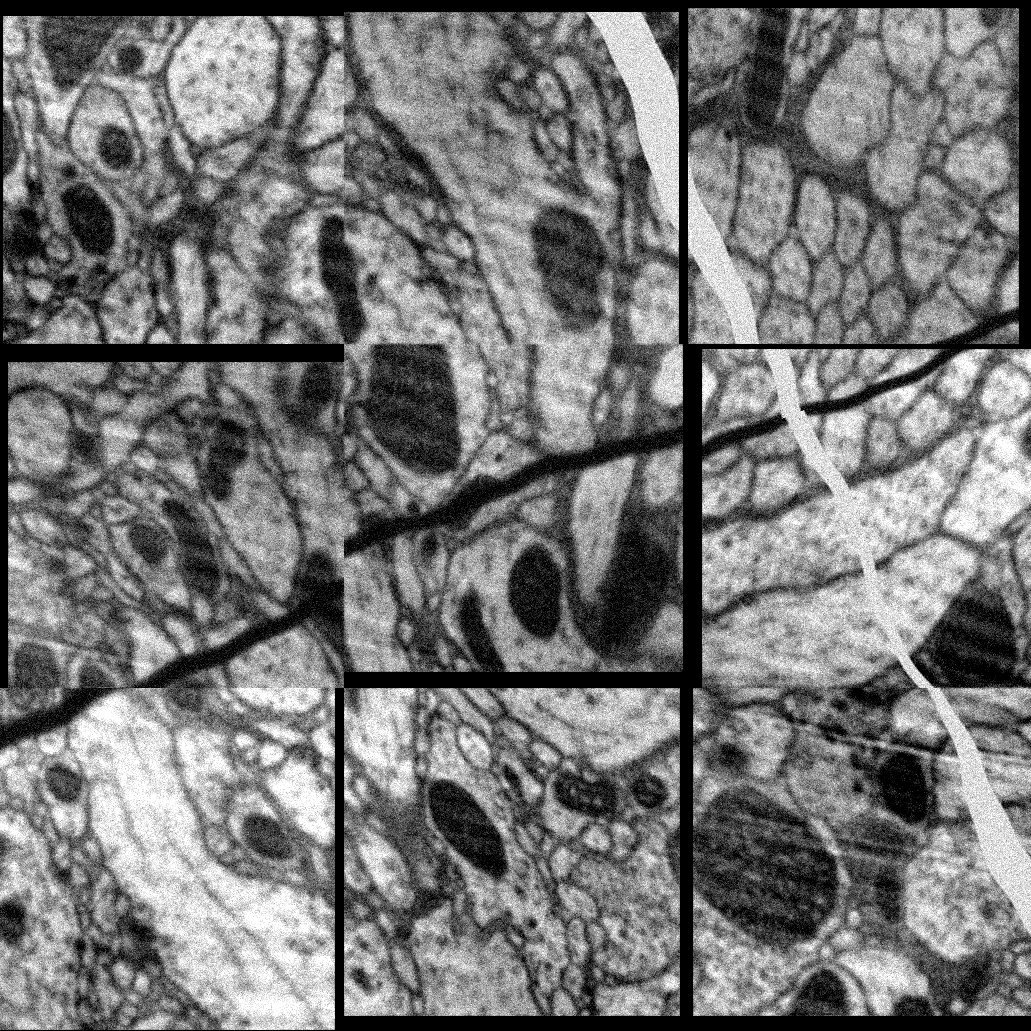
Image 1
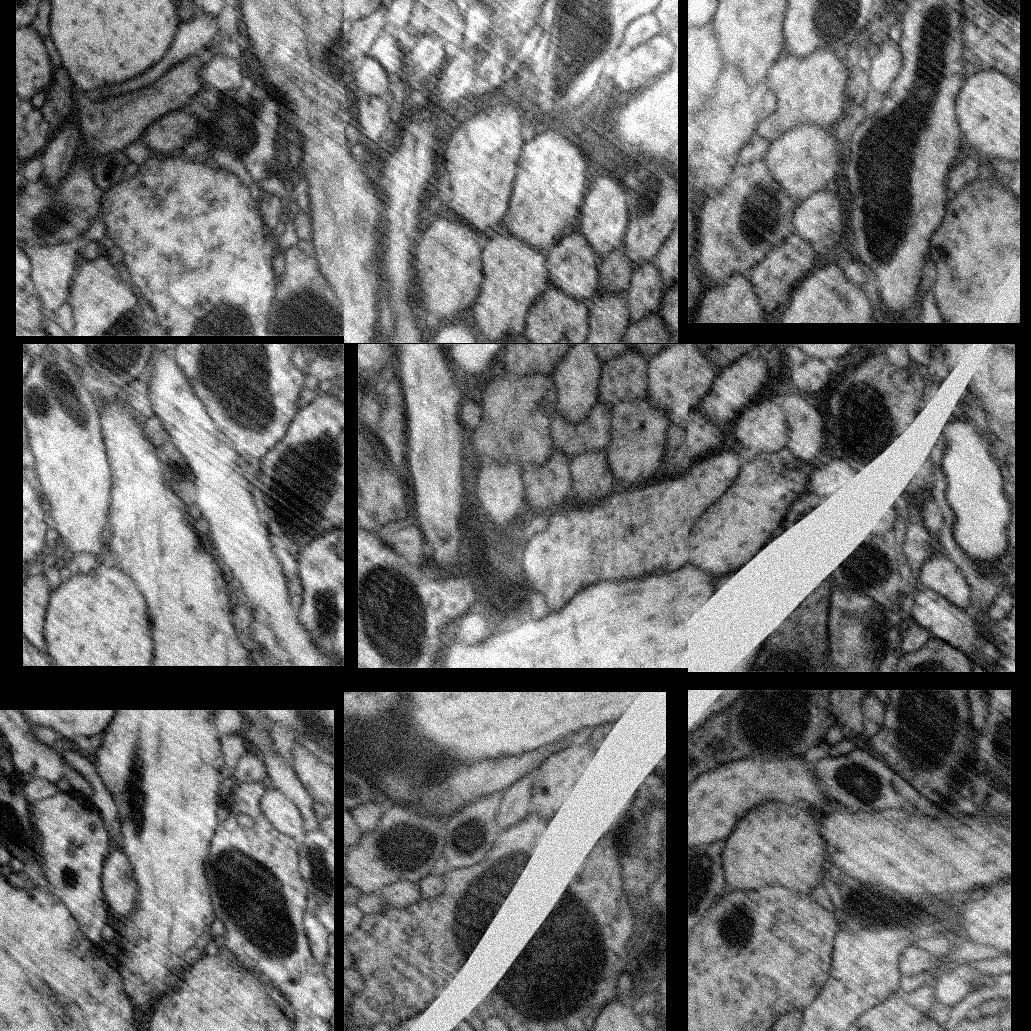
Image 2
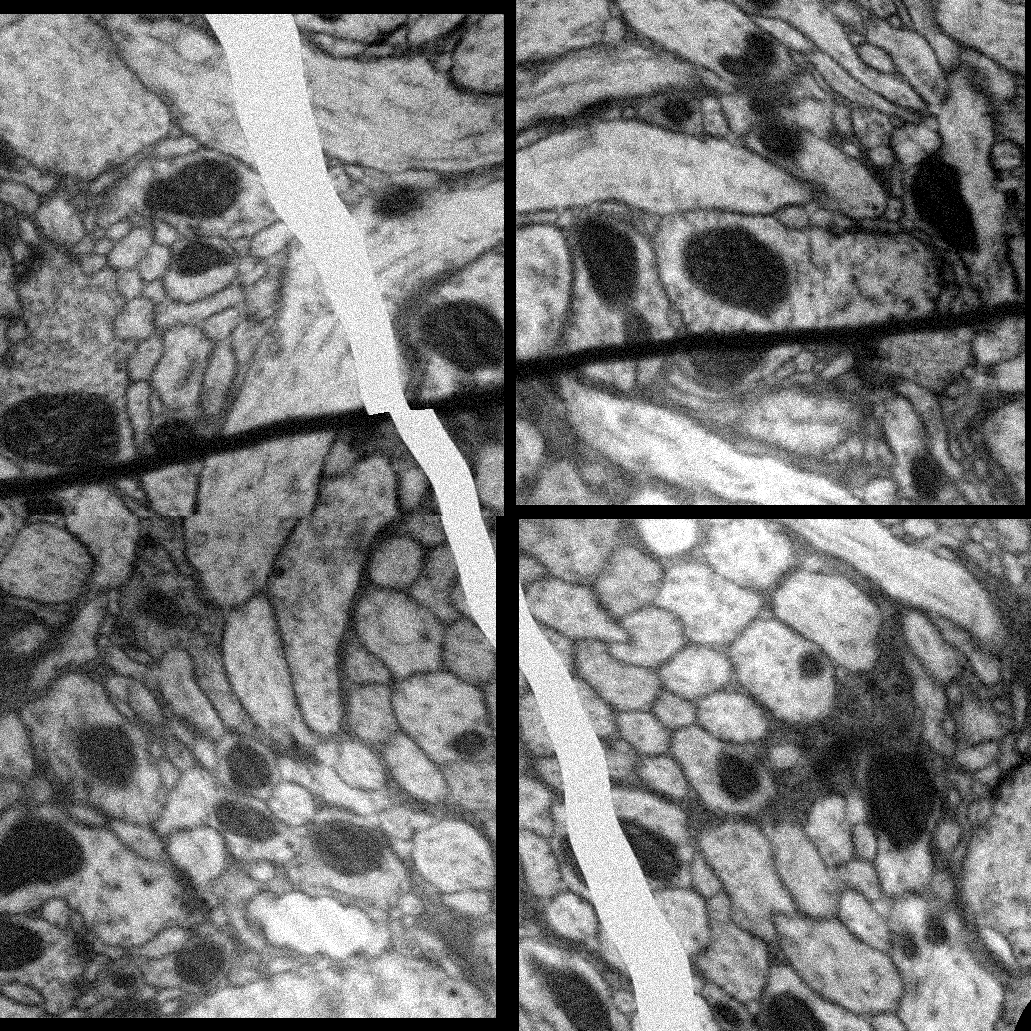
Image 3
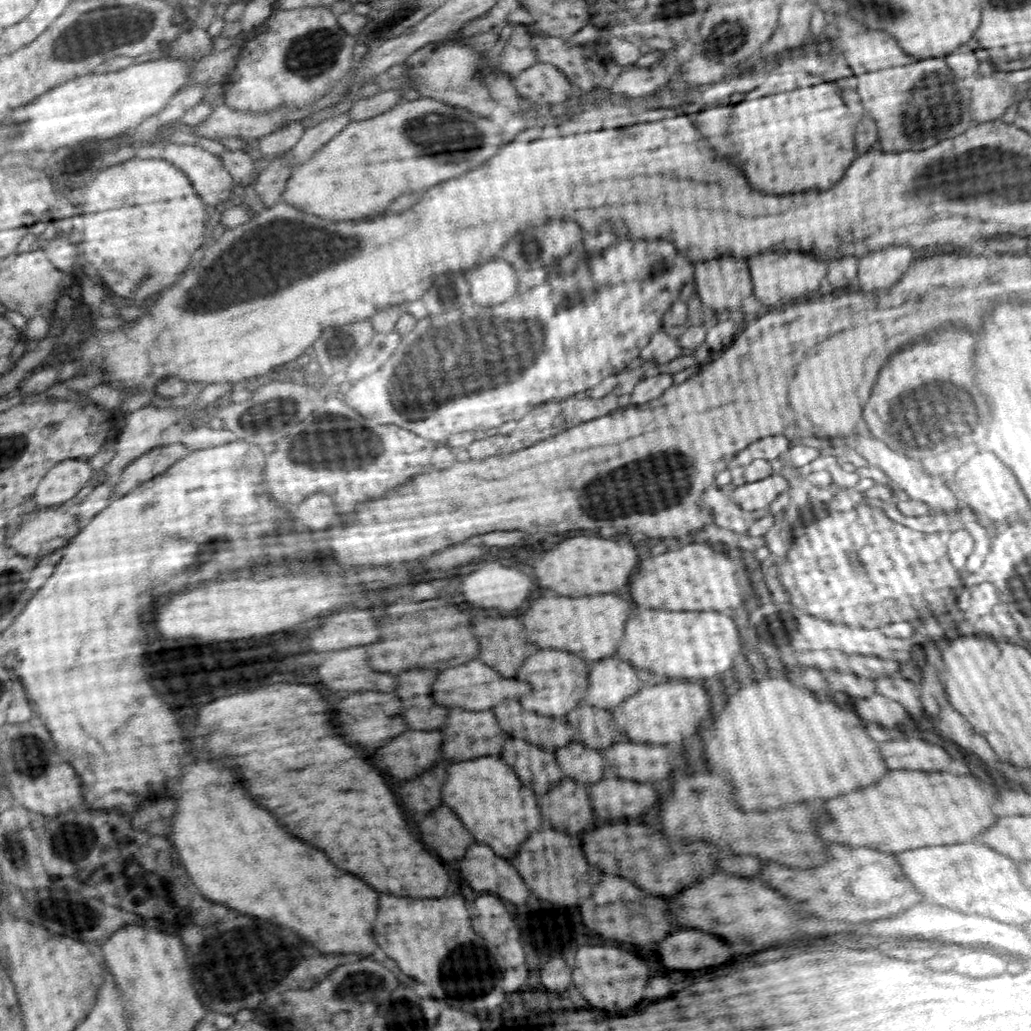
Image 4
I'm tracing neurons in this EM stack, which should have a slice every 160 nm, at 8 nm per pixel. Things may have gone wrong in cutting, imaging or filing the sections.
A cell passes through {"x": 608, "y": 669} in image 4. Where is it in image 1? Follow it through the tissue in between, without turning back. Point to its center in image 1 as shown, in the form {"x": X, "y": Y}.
{"x": 791, "y": 271}

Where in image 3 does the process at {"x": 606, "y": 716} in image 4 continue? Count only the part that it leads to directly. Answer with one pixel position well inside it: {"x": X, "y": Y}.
{"x": 676, "y": 714}

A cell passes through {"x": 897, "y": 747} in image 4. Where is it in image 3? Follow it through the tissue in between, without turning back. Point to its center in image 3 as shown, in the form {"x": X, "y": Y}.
{"x": 855, "y": 913}

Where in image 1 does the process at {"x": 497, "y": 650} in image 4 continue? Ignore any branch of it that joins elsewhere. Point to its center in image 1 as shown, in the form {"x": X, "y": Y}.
{"x": 751, "y": 391}

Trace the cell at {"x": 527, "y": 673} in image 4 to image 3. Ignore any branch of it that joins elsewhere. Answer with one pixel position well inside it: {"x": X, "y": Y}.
{"x": 654, "y": 643}

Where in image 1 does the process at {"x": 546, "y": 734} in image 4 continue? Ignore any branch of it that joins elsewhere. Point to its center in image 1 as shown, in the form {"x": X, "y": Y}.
{"x": 830, "y": 327}

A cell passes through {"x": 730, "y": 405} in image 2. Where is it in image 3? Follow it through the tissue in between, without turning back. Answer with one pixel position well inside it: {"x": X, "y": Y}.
{"x": 415, "y": 773}

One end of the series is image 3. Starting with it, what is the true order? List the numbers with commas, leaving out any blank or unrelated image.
3, 2, 1, 4

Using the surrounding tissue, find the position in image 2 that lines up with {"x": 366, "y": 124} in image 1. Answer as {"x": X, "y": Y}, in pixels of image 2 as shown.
{"x": 241, "y": 98}

